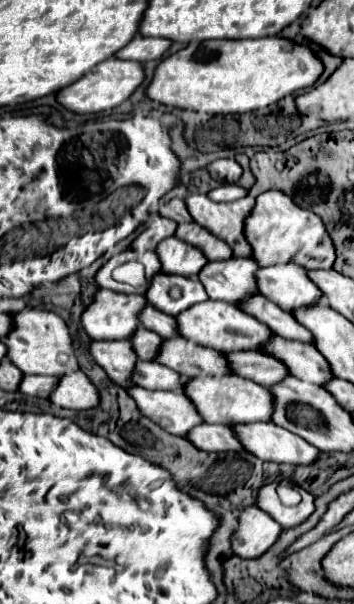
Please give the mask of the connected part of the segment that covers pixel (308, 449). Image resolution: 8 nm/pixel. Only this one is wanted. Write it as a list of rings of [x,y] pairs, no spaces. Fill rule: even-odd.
[[[271,421],[233,425],[231,429],[237,435],[237,441],[241,441],[241,447],[261,461],[309,465],[319,457],[317,447]]]

